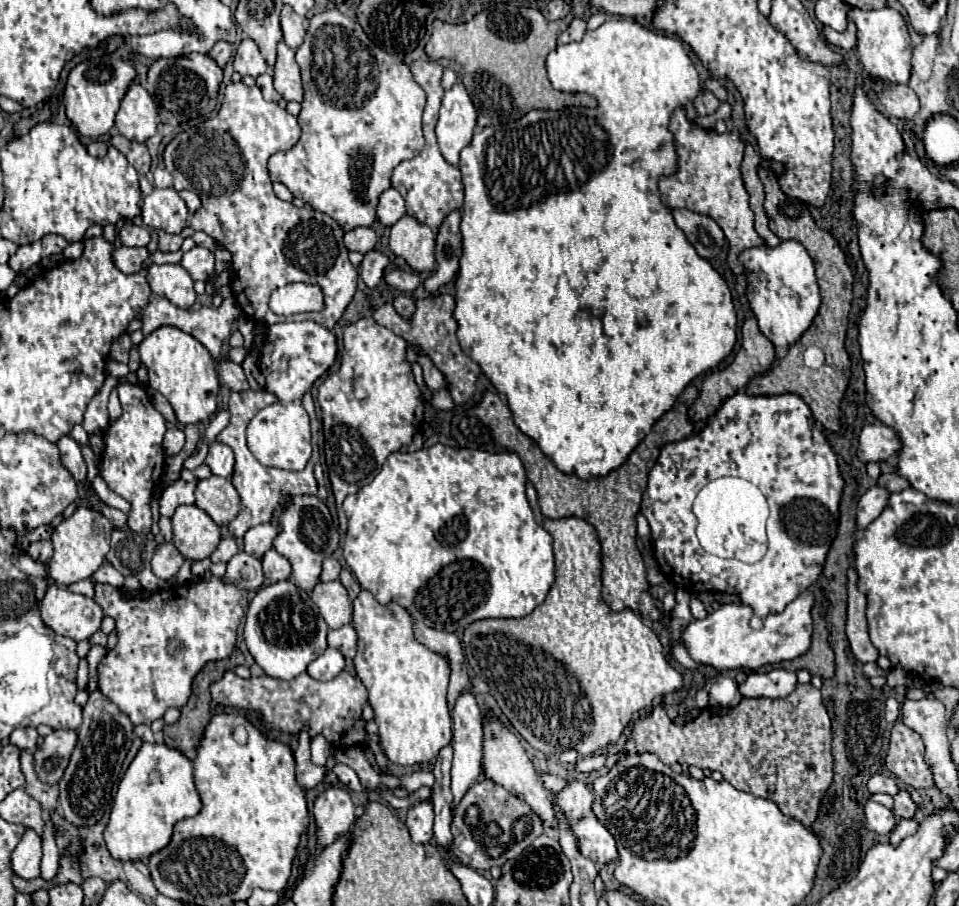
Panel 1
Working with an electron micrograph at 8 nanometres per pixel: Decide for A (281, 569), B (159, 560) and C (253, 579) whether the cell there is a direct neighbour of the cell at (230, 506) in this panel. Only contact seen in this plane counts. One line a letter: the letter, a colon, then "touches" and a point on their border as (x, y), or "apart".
A: apart
B: apart
C: apart

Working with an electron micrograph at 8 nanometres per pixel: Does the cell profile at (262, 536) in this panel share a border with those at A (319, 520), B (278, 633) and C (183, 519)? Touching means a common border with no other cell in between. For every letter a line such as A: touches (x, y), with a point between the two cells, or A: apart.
A: touches (275, 537)
B: apart
C: apart

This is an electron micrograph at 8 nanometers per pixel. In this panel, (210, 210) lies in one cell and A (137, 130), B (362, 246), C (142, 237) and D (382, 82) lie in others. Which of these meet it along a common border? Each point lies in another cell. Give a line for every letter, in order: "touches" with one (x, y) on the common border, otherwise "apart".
A: apart
B: touches (343, 242)
C: apart
D: touches (283, 149)

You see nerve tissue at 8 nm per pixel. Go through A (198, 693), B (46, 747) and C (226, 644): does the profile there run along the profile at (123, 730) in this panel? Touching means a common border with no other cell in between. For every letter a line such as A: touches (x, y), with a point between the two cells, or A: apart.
A: apart
B: touches (70, 757)
C: touches (116, 706)

